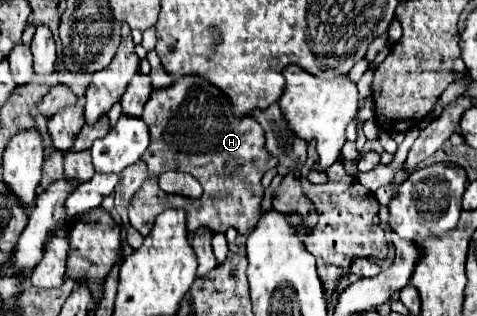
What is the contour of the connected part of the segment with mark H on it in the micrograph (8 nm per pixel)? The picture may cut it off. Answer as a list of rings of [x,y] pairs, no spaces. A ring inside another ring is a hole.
[[[198,74],[178,78],[168,90],[154,90],[142,118],[150,130],[150,146],[142,154],[150,170],[150,182],[144,182],[130,202],[130,224],[146,236],[162,210],[184,208],[188,214],[188,232],[200,226],[212,232],[226,232],[226,228],[234,226],[238,234],[248,234],[260,218],[264,196],[260,180],[266,170],[278,164],[264,148],[262,126],[252,116],[236,118],[232,114],[232,102],[224,98],[224,92],[204,82]],[[166,170],[190,172],[202,184],[204,194],[200,198],[164,194],[156,184],[156,176]]]

